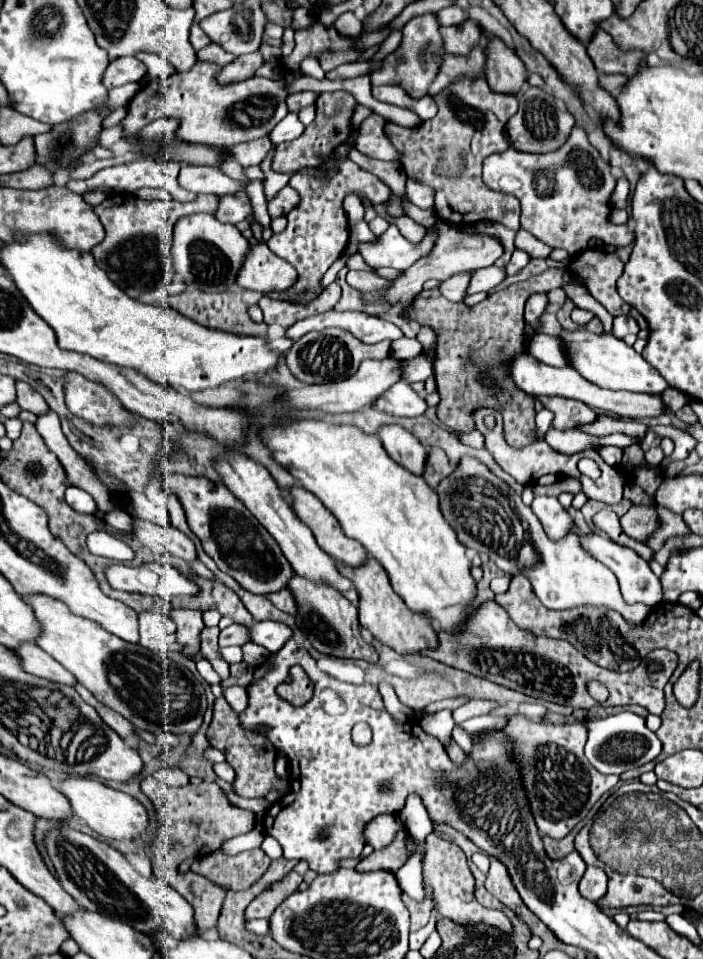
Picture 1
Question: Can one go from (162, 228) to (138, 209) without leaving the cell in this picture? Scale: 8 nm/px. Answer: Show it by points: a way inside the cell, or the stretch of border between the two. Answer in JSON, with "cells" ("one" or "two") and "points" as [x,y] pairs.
{"cells":"one","points":[[153,218]]}

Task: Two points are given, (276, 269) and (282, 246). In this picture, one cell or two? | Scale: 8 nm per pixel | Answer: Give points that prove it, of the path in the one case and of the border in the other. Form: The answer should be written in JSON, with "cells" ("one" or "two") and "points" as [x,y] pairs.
{"cells":"two","points":[[265,242],[276,256],[283,258],[283,261],[289,262],[294,266],[296,273]]}

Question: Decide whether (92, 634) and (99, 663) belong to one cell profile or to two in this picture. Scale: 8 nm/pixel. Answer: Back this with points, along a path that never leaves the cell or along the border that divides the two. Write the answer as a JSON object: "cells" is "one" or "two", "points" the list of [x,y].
{"cells":"one","points":[[94,650]]}

